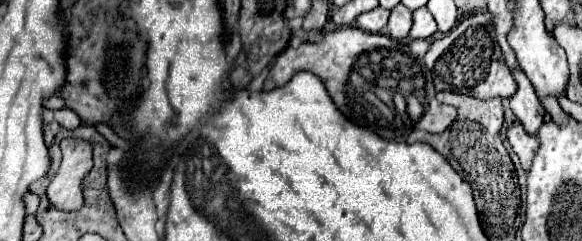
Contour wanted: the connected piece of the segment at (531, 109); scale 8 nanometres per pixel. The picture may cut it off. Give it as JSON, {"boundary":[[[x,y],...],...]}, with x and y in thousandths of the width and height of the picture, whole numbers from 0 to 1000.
{"boundary":[[[897,286],[883,295],[887,344],[890,344],[890,378],[887,394],[876,402],[876,452],[887,477],[887,494],[897,510],[900,544],[907,560],[921,560],[928,519],[935,510],[935,444],[928,436],[928,411],[921,402],[918,361],[911,353],[904,303],[897,303]]]}

